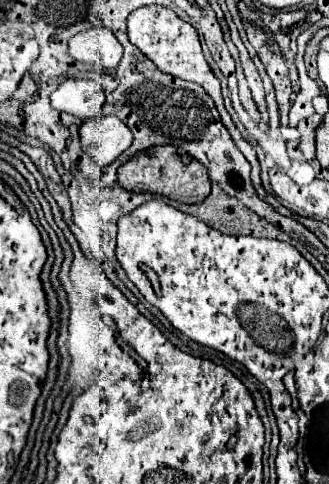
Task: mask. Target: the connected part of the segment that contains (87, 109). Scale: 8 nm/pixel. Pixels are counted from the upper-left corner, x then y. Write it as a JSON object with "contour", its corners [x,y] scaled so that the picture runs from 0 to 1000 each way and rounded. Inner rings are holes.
{"contour":[[[207,163],[152,196],[152,209],[170,229],[195,229],[243,246],[280,246],[304,238],[316,188],[298,167]]]}

